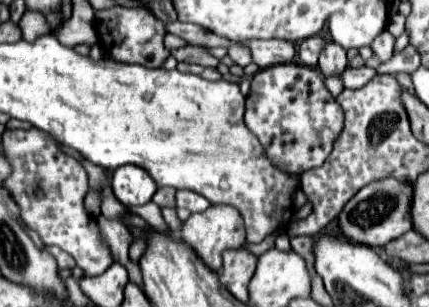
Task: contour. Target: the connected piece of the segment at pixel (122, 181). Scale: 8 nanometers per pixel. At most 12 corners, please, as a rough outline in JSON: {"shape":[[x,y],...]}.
{"shape":[[137,165],[113,171],[125,207],[149,203],[155,181]]}

